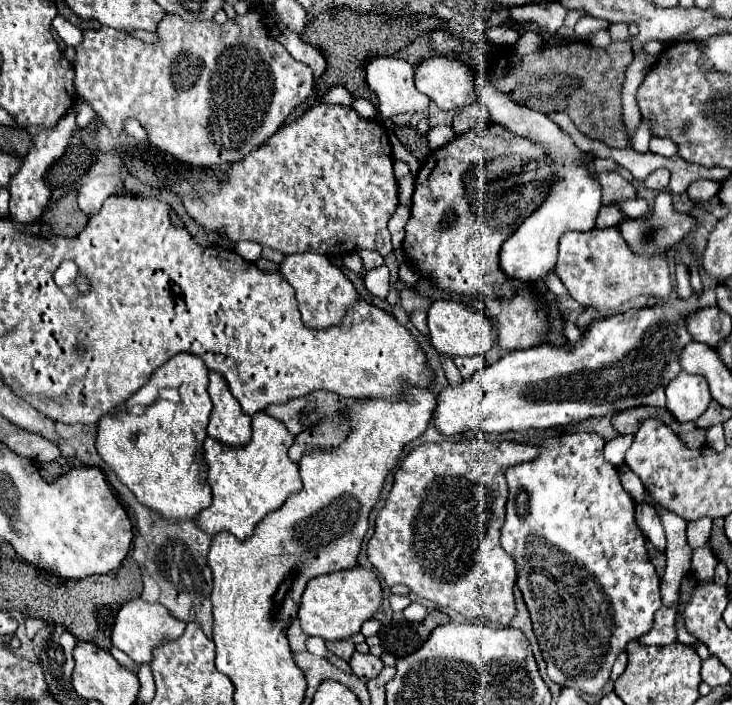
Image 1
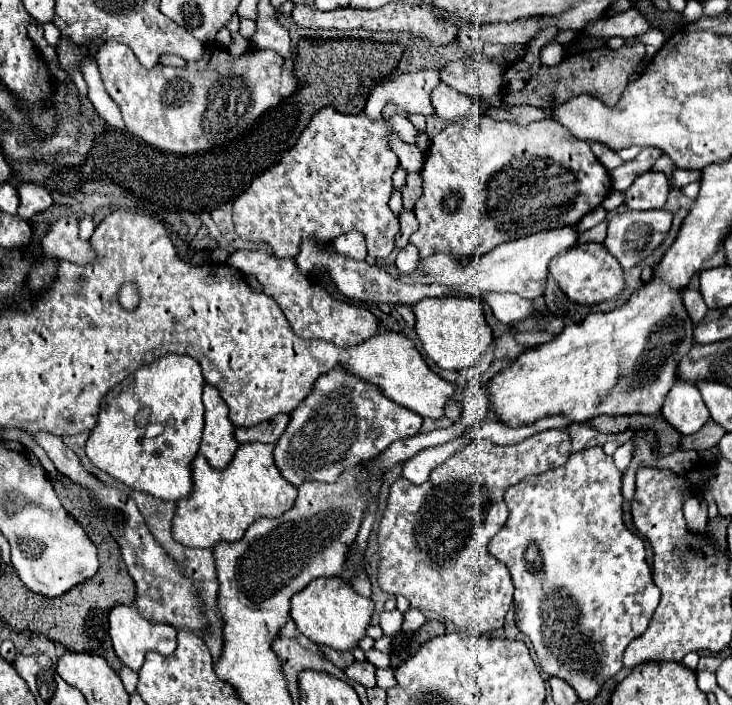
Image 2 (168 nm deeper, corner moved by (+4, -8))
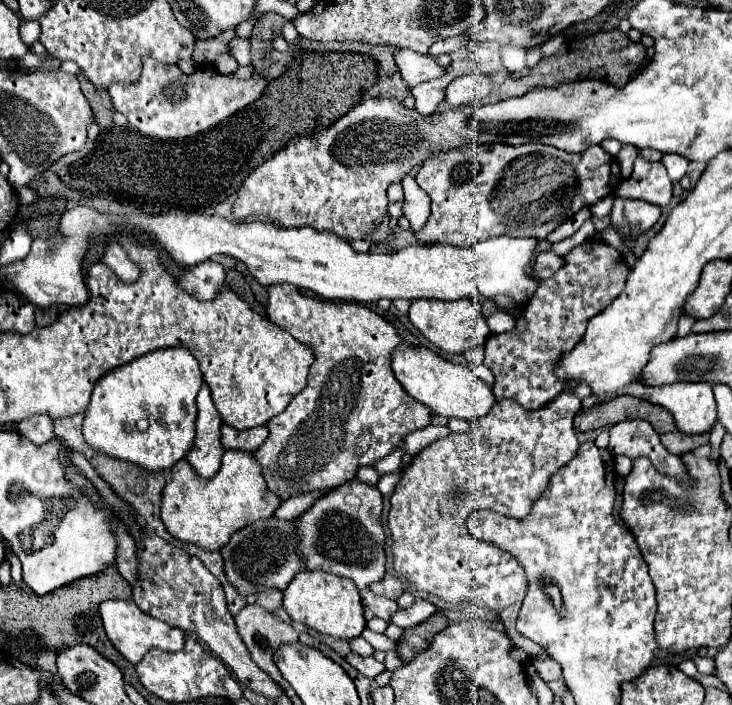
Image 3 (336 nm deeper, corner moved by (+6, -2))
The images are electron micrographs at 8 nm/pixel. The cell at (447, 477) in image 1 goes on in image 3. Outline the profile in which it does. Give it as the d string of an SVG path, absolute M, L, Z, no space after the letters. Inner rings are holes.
M567 385L557 399L535 411L517 407L517 403L495 403L493 409L483 419L475 421L467 433L451 433L413 457L391 495L391 511L387 517L387 525L393 535L393 569L397 575L403 575L417 591L453 605L475 603L481 609L499 613L513 603L521 603L527 593L523 569L515 557L475 539L467 531L467 519L477 509L489 509L515 519L525 517L531 509L531 503L547 485L547 479L575 457L579 441L575 437L573 417L579 409L581 399L571 393L571 385Z

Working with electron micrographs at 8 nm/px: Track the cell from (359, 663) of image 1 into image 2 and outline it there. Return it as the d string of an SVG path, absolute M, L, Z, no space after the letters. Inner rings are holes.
M355 661L353 665L349 665L345 669L345 675L353 681L359 681L363 687L375 687L377 681L375 681L375 667L369 663L369 661Z

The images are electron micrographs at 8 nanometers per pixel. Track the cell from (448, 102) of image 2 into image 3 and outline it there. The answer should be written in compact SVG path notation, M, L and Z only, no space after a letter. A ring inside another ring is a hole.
M463 75L453 79L445 89L445 103L451 109L459 109L463 105L485 99L491 93L491 79L487 75Z

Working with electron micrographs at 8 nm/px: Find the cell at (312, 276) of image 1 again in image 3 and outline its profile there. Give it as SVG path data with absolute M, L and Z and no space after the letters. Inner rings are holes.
M289 283L269 285L267 291L267 317L281 329L289 331L297 341L315 349L315 363L309 369L307 387L293 397L283 413L267 423L269 437L255 451L271 491L283 499L289 499L313 489L337 487L339 483L353 479L357 467L373 465L399 447L405 435L431 423L431 409L409 397L393 377L389 355L401 343L401 337L379 313L359 303L315 299L303 295L295 285Z

